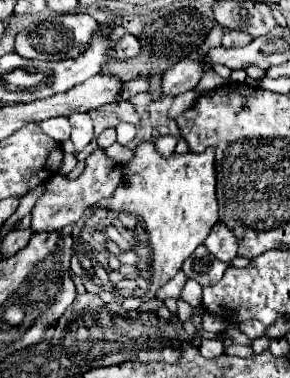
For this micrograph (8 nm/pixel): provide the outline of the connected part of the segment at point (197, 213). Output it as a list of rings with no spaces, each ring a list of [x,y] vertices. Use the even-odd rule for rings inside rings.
[[[141,141],[127,161],[127,177],[123,177],[119,189],[115,189],[111,197],[103,199],[103,207],[139,217],[149,235],[149,273],[111,281],[103,267],[93,267],[93,249],[87,241],[75,243],[71,271],[83,281],[89,293],[97,293],[107,303],[115,301],[129,311],[137,309],[143,301],[155,297],[157,289],[181,269],[183,261],[207,239],[207,233],[219,221],[215,181],[215,149],[205,149],[203,153],[189,151],[185,155],[171,153],[169,157],[163,157],[153,141]],[[135,153],[141,153],[139,163]]]

